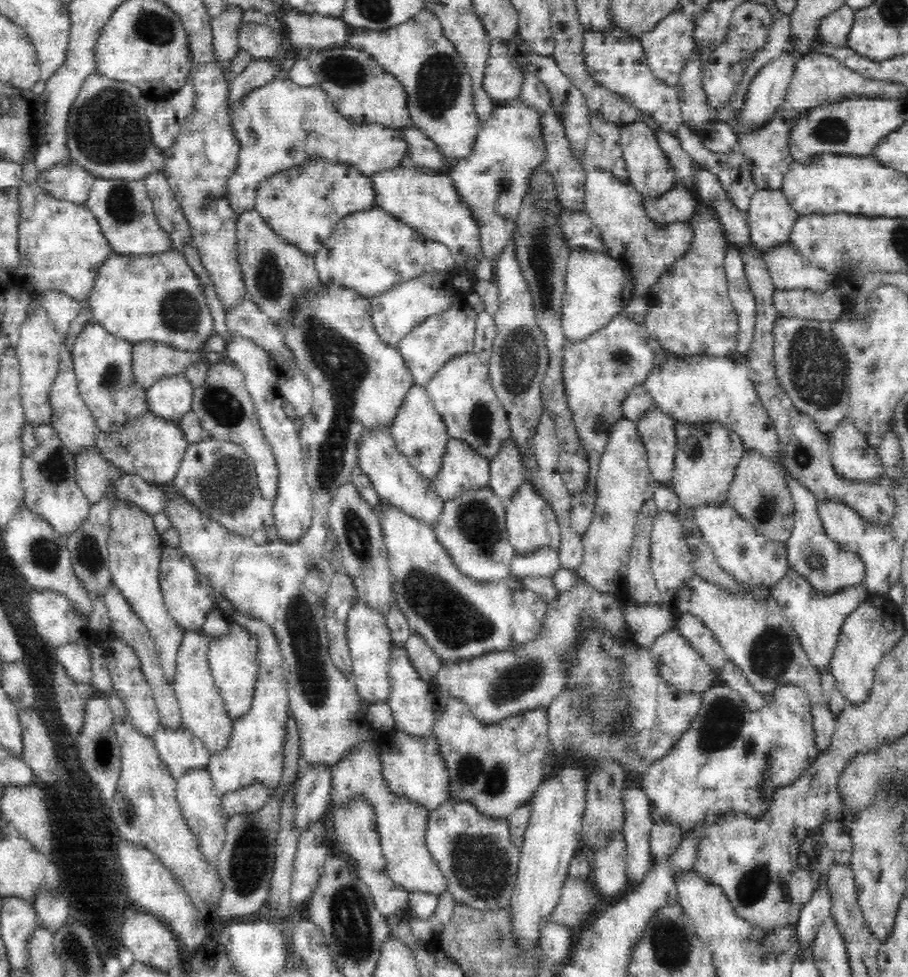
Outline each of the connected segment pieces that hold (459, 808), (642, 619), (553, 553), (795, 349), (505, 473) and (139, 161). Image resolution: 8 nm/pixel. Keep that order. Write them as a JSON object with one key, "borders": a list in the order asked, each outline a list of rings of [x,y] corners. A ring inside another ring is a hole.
{"borders":[[[[446,798],[437,807],[427,809],[423,827],[428,855],[441,870],[446,881],[446,891],[457,903],[480,910],[506,908],[519,860],[519,850],[510,842],[506,820],[490,819],[480,814],[470,803],[456,803],[454,799]]],[[[633,600],[624,605],[624,616],[632,635],[638,644],[650,647],[657,638],[675,629],[676,619],[668,605],[638,605]]],[[[540,545],[529,551],[513,550],[513,559],[510,564],[511,574],[540,573],[550,575],[559,565],[557,549],[550,545]]],[[[808,317],[774,318],[769,332],[773,340],[772,365],[778,386],[789,396],[792,404],[802,415],[813,420],[820,432],[828,435],[836,431],[842,420],[849,418],[849,363],[845,346],[832,334],[829,320]]],[[[508,444],[489,460],[489,478],[487,485],[491,487],[505,502],[513,495],[517,486],[524,481],[518,464],[513,444]]],[[[92,71],[86,73],[86,76],[82,79],[82,84],[80,84],[77,90],[76,96],[68,109],[68,114],[65,120],[65,127],[63,132],[64,142],[67,148],[68,157],[74,159],[76,162],[80,163],[82,166],[94,171],[96,175],[100,178],[123,178],[123,179],[142,179],[146,176],[149,170],[153,168],[163,168],[164,158],[159,158],[155,151],[149,146],[148,137],[149,132],[147,131],[147,120],[146,115],[143,111],[143,106],[145,105],[145,99],[147,95],[137,86],[127,83],[123,80],[111,79],[109,76],[103,75],[100,71]]]]}

